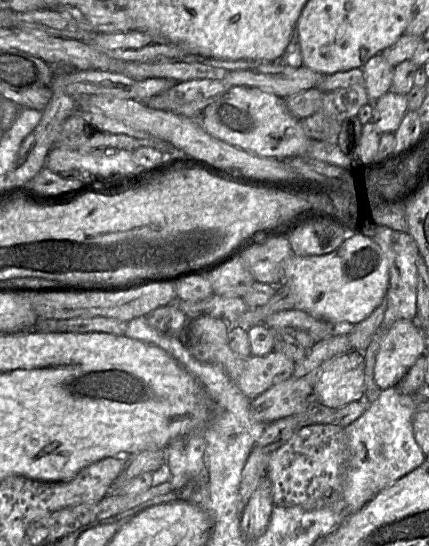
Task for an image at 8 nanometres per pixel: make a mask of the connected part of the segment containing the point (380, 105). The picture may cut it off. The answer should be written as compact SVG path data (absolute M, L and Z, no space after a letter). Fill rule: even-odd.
M393 90L371 103L373 103L371 121L381 132L396 132L409 111L407 96Z

